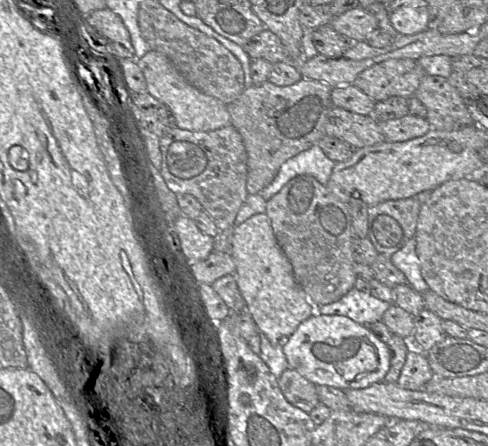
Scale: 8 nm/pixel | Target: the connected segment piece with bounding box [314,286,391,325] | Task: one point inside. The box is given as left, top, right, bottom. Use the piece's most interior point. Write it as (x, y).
(361, 307)

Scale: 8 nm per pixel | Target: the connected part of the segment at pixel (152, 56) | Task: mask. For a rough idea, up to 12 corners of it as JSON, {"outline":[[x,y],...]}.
{"outline":[[165,54],[137,61],[176,127],[231,125],[227,104],[191,85]]}

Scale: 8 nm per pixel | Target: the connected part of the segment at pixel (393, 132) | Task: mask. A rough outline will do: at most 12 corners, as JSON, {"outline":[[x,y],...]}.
{"outline":[[407,114],[379,121],[388,142],[404,142],[432,129],[426,118]]}

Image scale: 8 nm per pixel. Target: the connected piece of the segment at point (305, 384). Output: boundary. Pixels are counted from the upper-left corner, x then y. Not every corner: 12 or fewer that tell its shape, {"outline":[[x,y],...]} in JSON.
{"outline":[[293,369],[278,378],[285,399],[309,413],[320,402],[316,385]]}

